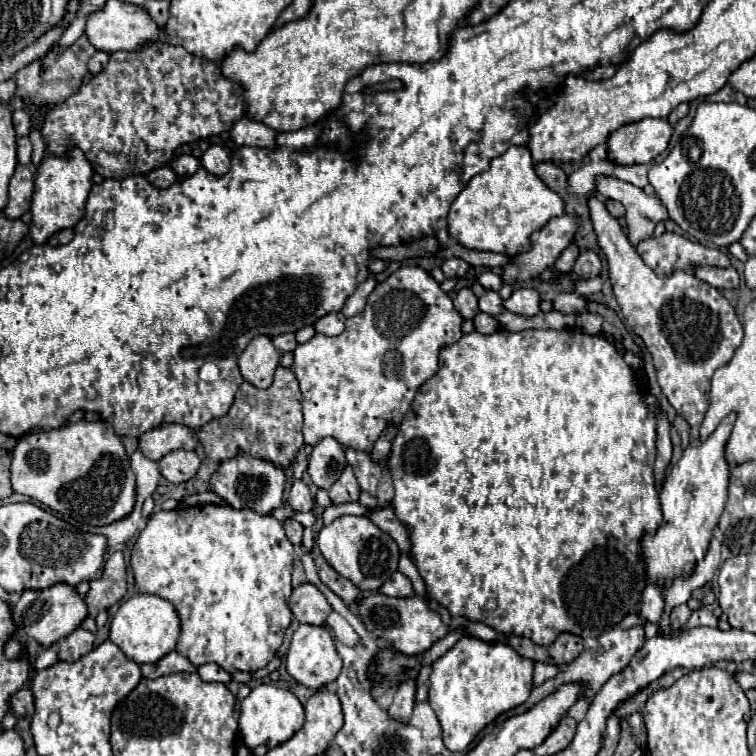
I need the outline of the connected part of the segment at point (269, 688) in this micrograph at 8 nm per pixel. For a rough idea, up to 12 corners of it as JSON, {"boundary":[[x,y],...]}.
{"boundary":[[257,685],[241,701],[245,745],[277,747],[303,727],[301,701]]}

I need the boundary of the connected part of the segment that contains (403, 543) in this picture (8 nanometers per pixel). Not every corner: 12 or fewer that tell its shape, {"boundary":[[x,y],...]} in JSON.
{"boundary":[[391,507],[371,511],[381,531],[395,539],[401,553],[411,557],[409,533]]}

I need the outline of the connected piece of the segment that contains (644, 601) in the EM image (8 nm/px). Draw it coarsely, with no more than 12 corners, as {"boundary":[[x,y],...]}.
{"boundary":[[645,587],[637,615],[657,623],[663,613],[661,587]]}

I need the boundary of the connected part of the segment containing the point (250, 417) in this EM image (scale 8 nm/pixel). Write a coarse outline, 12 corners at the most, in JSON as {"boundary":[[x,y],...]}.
{"boundary":[[277,367],[243,381],[199,441],[217,463],[241,449],[287,467],[303,445],[303,397]]}

